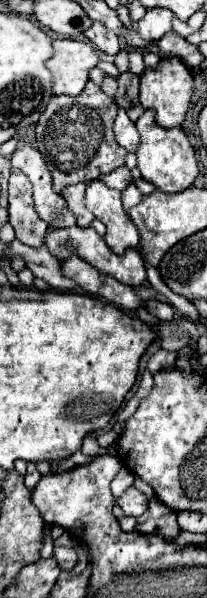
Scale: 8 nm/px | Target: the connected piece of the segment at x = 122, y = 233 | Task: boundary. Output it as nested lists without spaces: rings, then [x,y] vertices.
[[[94,180],[86,188],[88,210],[104,222],[106,244],[114,254],[124,254],[128,248],[138,246],[138,230],[122,208],[122,194],[108,188],[104,182]]]

